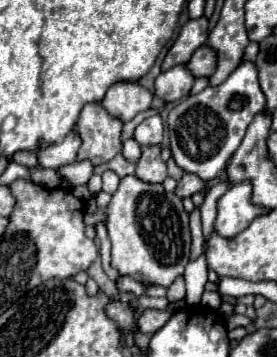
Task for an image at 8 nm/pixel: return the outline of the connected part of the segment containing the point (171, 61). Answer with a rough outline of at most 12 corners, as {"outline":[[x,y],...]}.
{"outline":[[188,20],[162,62],[162,70],[186,64],[206,44],[208,20]]}

